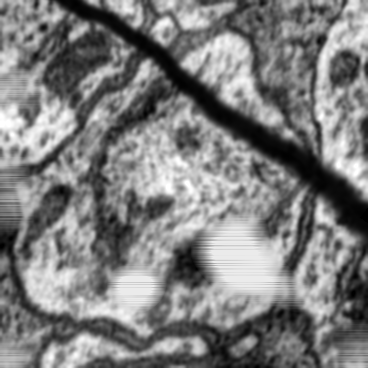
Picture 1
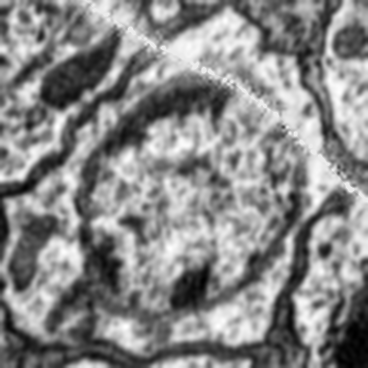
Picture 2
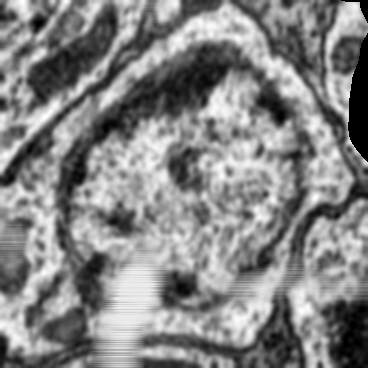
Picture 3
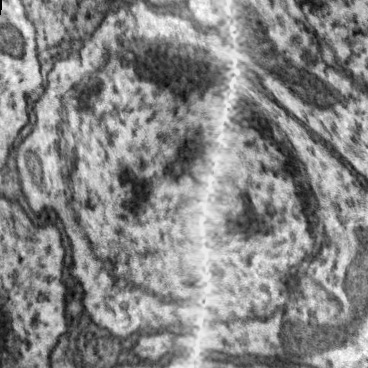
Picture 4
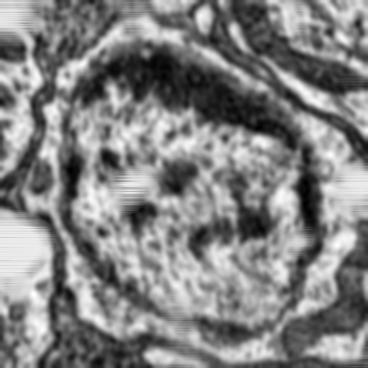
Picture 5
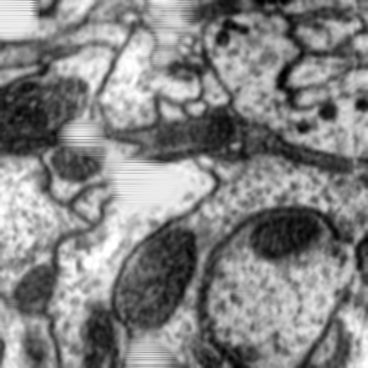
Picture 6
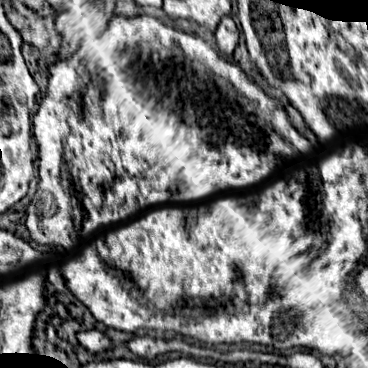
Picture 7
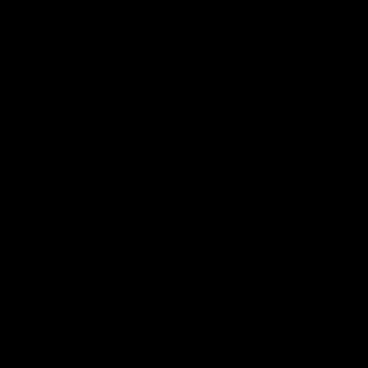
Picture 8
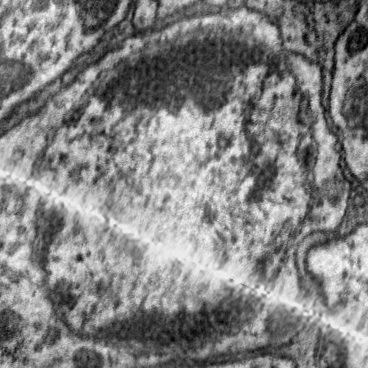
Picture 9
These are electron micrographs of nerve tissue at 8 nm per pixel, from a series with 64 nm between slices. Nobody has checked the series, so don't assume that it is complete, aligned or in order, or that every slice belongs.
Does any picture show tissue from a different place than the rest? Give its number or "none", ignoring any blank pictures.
6

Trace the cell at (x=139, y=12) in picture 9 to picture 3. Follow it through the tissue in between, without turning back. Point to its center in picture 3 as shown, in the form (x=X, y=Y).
(x=168, y=8)

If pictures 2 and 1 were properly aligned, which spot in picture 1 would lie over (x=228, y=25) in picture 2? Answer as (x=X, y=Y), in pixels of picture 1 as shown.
(x=221, y=47)

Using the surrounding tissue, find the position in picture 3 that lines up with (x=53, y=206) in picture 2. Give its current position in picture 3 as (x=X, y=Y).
(x=42, y=200)

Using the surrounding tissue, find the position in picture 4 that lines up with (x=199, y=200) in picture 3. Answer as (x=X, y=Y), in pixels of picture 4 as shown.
(x=169, y=189)

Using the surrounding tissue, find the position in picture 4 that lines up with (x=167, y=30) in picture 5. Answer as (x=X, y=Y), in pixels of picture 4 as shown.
(x=165, y=20)

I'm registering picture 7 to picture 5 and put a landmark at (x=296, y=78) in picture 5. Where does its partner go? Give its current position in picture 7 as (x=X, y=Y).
(x=309, y=117)

